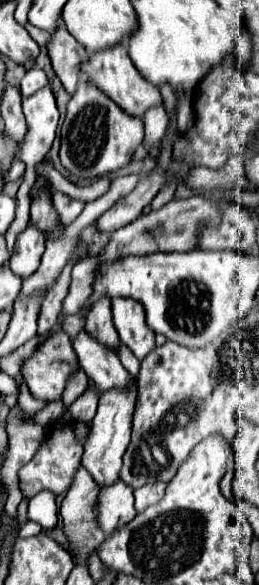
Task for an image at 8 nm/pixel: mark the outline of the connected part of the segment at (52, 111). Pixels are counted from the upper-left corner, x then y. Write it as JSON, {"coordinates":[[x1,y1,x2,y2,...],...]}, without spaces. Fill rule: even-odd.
{"coordinates":[[44,87,30,97,22,97,22,109,28,123,28,135,22,145,20,159,26,163,26,169,34,169,34,165,42,161,52,147,60,113,50,87]]}

